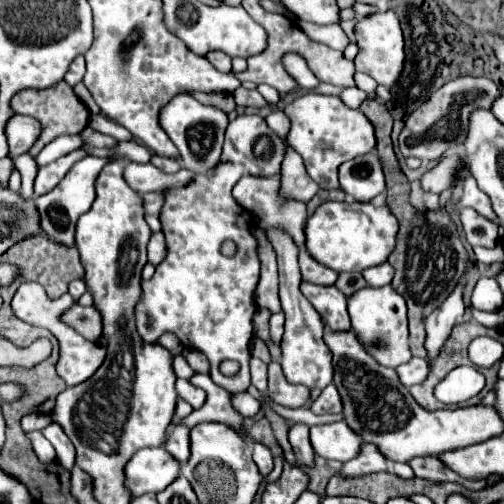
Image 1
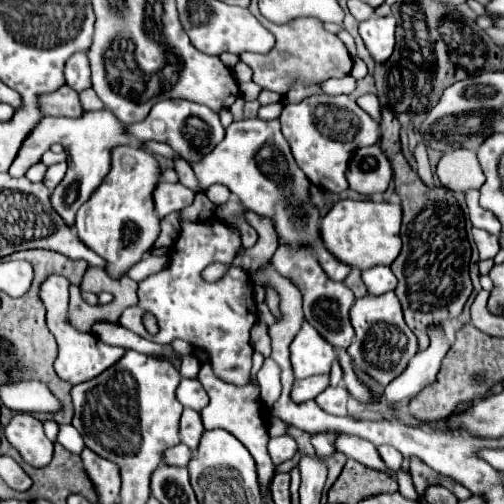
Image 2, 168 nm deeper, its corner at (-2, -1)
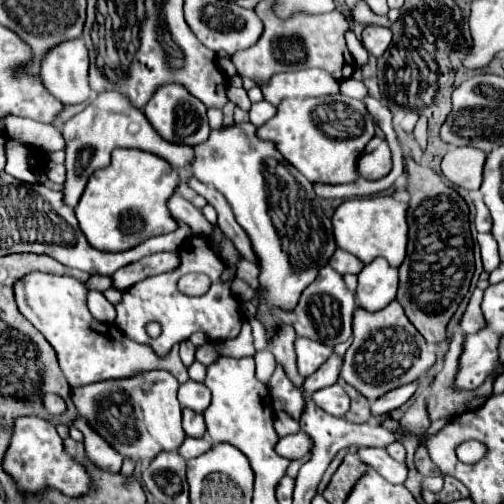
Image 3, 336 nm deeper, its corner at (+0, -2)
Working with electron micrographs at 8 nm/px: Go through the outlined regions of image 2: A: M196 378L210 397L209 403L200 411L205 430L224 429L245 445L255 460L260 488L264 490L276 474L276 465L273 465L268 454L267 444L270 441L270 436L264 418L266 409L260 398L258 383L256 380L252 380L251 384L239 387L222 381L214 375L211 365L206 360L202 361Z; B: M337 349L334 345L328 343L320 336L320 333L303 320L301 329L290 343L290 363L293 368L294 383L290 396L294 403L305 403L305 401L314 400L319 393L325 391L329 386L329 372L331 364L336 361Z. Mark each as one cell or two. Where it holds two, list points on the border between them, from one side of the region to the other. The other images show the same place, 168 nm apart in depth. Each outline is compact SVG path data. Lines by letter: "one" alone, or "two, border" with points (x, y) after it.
A: one
B: two, border (328, 376), (326, 374), (314, 374), (294, 380)

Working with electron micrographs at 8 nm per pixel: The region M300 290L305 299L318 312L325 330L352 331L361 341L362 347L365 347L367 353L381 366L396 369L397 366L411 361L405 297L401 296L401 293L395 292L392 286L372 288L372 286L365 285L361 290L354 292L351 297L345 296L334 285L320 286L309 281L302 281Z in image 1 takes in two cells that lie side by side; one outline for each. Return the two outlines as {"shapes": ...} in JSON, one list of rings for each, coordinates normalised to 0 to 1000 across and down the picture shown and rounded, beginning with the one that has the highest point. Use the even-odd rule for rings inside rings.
{"shapes":[[[[599,558],[595,575],[605,593],[631,619],[643,653],[659,659],[696,657],[690,623],[690,589],[663,565],[635,567],[613,558]]],[[[724,565],[716,575],[708,575],[696,589],[690,589],[690,623],[698,661],[750,722],[786,732],[788,726],[815,716],[804,589],[784,579],[778,567],[738,571]]]]}

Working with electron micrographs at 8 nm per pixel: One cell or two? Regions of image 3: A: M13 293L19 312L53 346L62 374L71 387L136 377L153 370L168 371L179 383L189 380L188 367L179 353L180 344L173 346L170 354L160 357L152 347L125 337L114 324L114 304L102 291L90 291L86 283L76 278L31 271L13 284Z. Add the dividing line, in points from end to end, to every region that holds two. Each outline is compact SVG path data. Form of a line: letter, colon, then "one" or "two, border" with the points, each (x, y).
A: two, border (90, 291), (86, 295), (88, 310), (100, 321), (113, 323)

